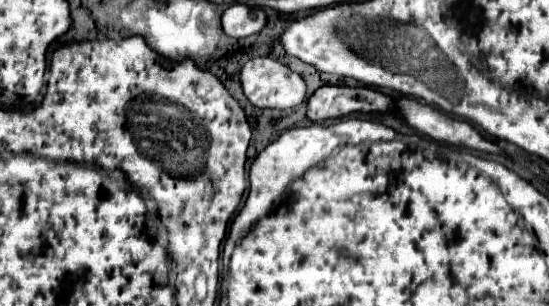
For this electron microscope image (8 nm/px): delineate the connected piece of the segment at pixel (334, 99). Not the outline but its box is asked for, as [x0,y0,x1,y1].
[306,87,392,121]

